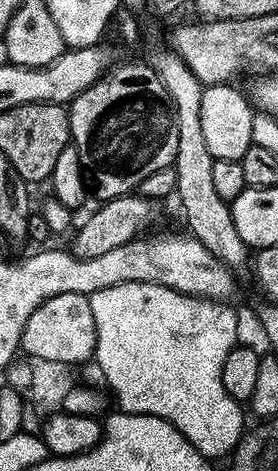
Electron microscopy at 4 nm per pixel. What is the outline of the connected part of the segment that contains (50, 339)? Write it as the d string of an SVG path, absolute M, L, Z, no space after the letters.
M55 295L47 299L40 305L34 313L27 319L25 330L21 336L21 349L28 356L41 356L45 360L62 361L65 364L83 363L89 357L94 356L99 344L99 326L97 320L93 318L93 303L89 297L83 295Z

